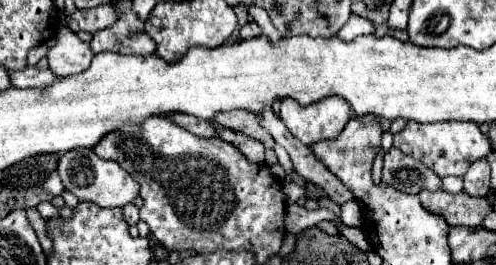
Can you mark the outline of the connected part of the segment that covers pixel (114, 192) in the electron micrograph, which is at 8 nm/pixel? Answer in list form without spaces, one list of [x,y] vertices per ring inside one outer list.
[[[76,148],[60,156],[58,160],[58,174],[62,178],[62,184],[68,192],[78,196],[84,202],[94,202],[102,208],[114,208],[114,206],[126,206],[138,196],[138,184],[136,180],[114,160],[102,160],[88,148]]]

